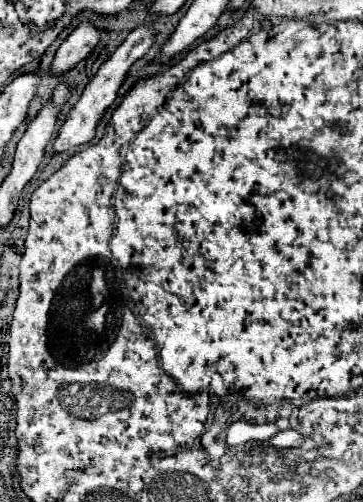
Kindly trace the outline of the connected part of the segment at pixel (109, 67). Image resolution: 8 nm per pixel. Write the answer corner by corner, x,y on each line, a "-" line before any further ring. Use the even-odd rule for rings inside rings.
147,26
133,30
133,32
125,38
125,42
113,52
113,56
111,56
111,58
99,68
99,72
91,78
91,82
85,86
79,102
77,102
77,104
73,106
73,110
67,114
67,118
65,118
63,126
59,128
57,138
55,138
55,142
53,142
53,152
65,152
65,150
69,150
69,148
87,144
87,142
91,142
91,140
95,138
95,128
97,128
99,120
103,118
105,110
107,110
107,108
113,104
113,100
117,98
117,92
119,92
119,88
121,88
121,84
123,84
123,80
125,80
131,64
133,64
135,60
139,60
139,58
149,50
149,46
153,44
153,40
155,40
155,36
153,36
153,32
151,32

